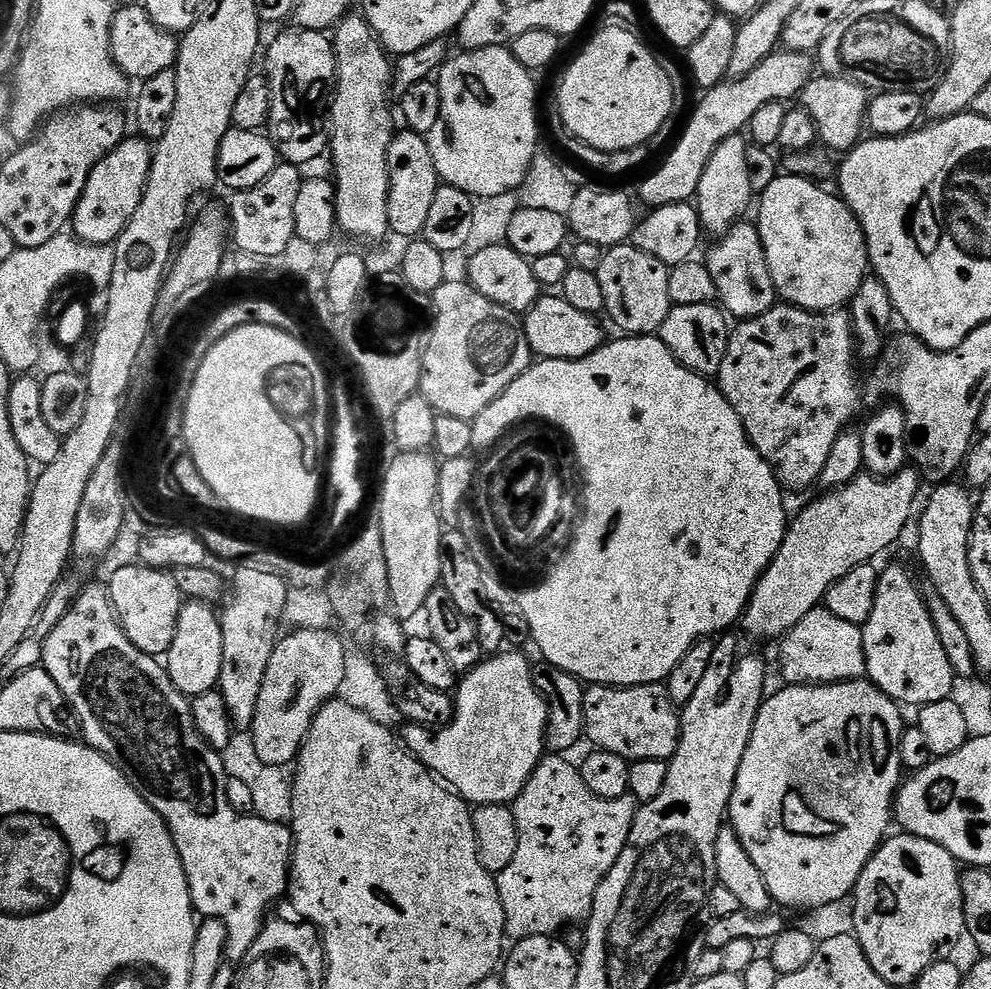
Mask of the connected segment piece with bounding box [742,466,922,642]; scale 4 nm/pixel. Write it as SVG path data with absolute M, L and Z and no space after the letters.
M906 466L891 478L861 474L840 488L825 491L820 494L824 496L810 501L797 516L795 513L788 521L788 529L778 554L752 591L752 599L748 601L742 617L745 630L756 640L776 642L794 626L798 626L798 622L802 622L802 618L806 618L810 610L821 607L824 595L830 590L830 586L834 586L834 582L838 582L838 578L846 578L846 574L850 574L854 566L873 563L879 552L886 551L903 534L904 527L912 516L920 484L922 485L922 477L912 466Z

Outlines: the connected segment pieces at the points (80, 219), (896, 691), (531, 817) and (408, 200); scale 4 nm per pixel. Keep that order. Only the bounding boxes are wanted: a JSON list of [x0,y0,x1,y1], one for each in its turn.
[[70,138,153,245],[862,564,954,710],[496,754,637,941],[388,131,441,238]]

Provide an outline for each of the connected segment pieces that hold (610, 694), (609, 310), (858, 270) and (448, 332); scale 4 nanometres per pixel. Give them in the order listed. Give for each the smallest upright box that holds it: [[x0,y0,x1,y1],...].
[[584,683,680,761],[595,242,674,336],[758,175,869,312],[419,280,534,421]]

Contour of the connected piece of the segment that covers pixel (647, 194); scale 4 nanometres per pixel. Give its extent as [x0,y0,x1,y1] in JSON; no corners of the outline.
[638,50,814,209]

